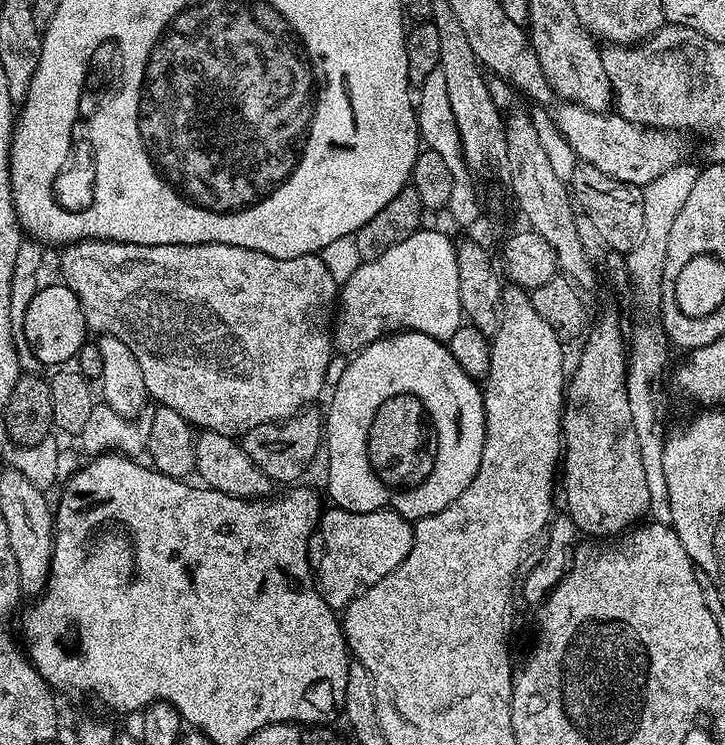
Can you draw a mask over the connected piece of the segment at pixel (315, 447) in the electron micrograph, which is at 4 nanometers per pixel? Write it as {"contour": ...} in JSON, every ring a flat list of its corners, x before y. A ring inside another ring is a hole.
{"contour":[[305,410,285,420,275,420,274,422,266,422,262,426,254,426,254,430,250,430,242,438,242,443,248,457,268,475,269,480,277,485,284,484,280,486,288,486,293,482,299,481,296,479,315,462,316,455,319,452,321,455,322,441,326,436,326,420,321,413,319,416,318,413,312,411,316,410]]}

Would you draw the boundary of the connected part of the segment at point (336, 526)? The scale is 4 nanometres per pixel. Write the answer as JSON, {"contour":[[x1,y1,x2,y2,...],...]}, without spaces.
{"contour":[[328,506,320,513,318,544,320,557,314,560,314,584,333,610,347,608,350,601,374,582,386,578,412,549,413,521,383,508,377,512,351,512]]}

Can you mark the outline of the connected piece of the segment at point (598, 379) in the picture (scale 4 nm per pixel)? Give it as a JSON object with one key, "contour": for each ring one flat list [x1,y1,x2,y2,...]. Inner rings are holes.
{"contour":[[612,306,604,309,600,316,593,321,593,324,587,331,585,342,582,352,578,358,578,362,574,368,574,372,569,375,566,387,565,387,565,401,564,401,564,414,561,420,561,435,562,435,562,488,564,484,564,494,566,496,566,512,574,522,577,531,579,533,584,532,583,535,592,538,610,538,614,535,619,535,623,531,627,531,630,527,633,527,638,521,641,521,648,513,650,504,650,495,647,487,647,481,644,473,644,467,642,465,642,459,640,457,640,448,638,448,638,440,634,431,634,425,632,423,630,402,626,397,625,376,628,373,628,344,626,336,622,334,622,322,620,320,619,312]]}

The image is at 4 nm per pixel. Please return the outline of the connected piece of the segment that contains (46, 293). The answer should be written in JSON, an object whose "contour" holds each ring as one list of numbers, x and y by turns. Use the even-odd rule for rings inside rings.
{"contour":[[55,282,52,286,39,287,37,294,28,305,24,320,25,340,30,354,42,364,56,368,73,361,78,350,87,343,88,327,81,303,72,290,63,283]]}

